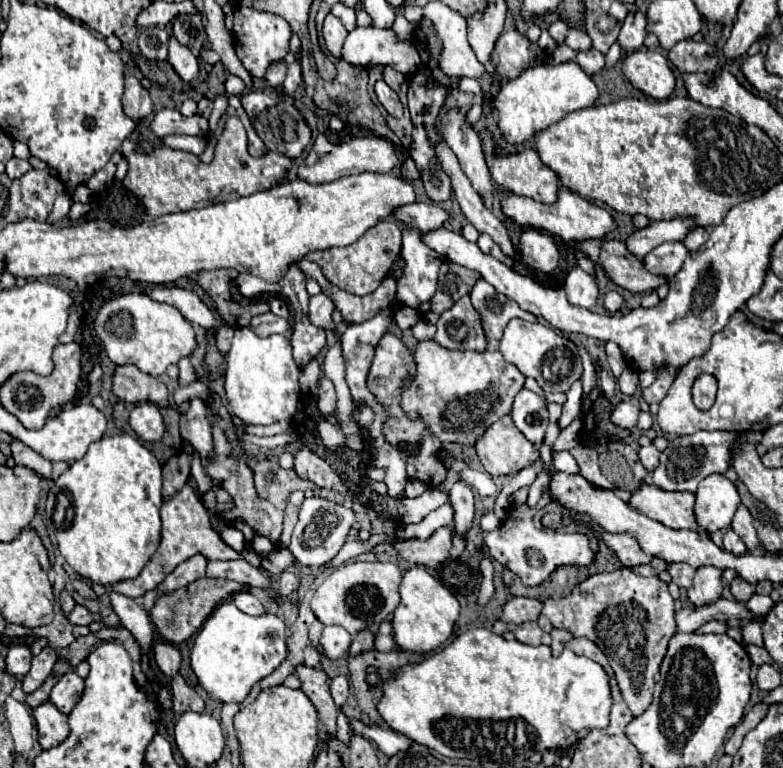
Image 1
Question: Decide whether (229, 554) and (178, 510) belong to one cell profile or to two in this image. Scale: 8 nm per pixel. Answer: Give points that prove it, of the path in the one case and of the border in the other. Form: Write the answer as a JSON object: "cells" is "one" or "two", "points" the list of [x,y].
{"cells":"one","points":[[196,537]]}

